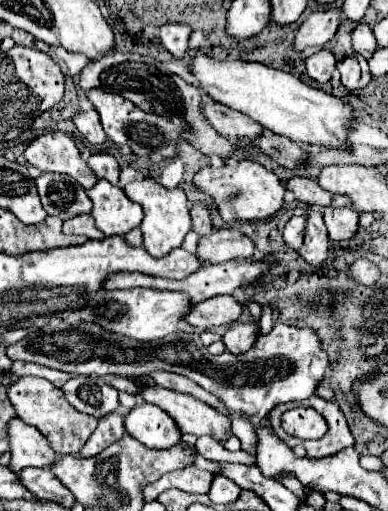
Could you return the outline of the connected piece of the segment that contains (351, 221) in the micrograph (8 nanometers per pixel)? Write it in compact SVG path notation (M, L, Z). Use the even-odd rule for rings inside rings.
M324 208L324 222L332 242L350 240L358 230L358 212L354 208Z

